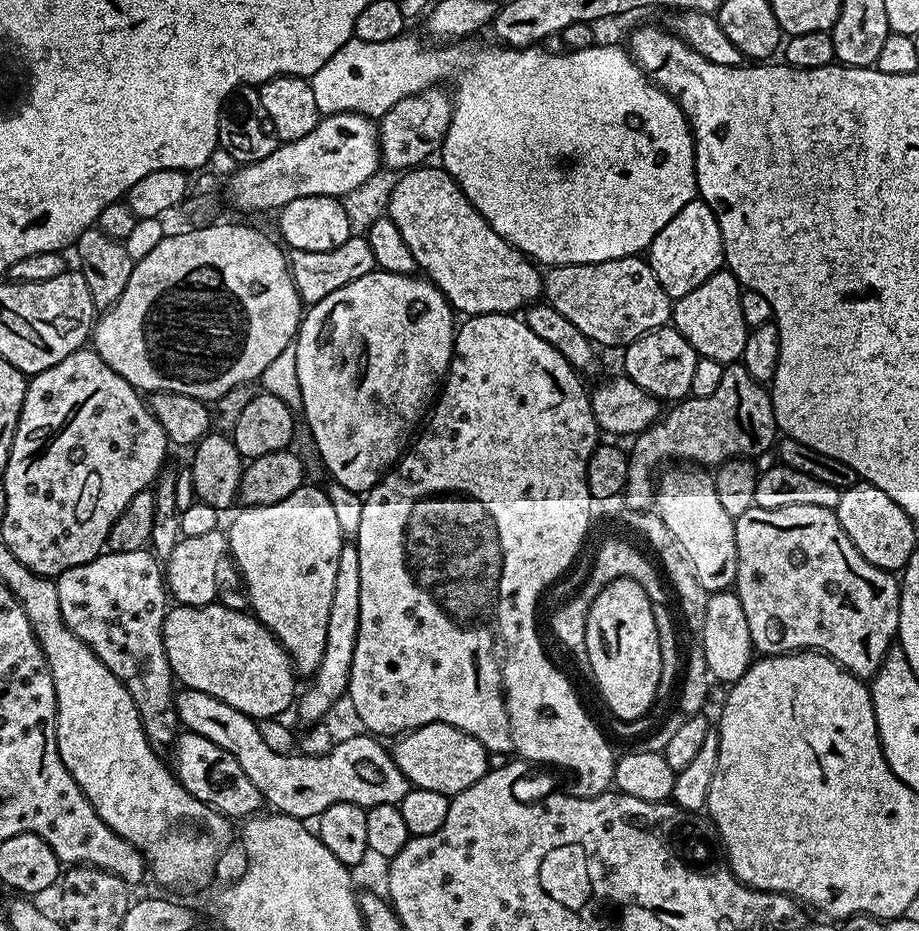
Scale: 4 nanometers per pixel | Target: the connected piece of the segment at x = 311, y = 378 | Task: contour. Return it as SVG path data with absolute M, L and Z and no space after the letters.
M379 270L370 274L362 274L362 278L357 278L355 282L346 282L346 286L342 286L342 290L334 290L334 294L326 294L326 298L322 298L322 302L311 305L303 313L300 331L297 332L294 341L298 358L298 386L302 394L302 413L304 412L304 420L308 423L308 432L312 435L313 442L316 443L316 452L320 455L321 462L328 467L328 472L332 475L331 479L335 483L346 486L346 490L351 492L366 494L384 477L385 472L395 465L406 441L417 431L418 425L425 419L426 409L437 399L438 389L441 387L444 377L448 375L448 367L452 361L452 347L456 341L458 327L457 321L452 321L452 316L454 317L452 305L431 280L421 278L416 274L399 276L393 272Z

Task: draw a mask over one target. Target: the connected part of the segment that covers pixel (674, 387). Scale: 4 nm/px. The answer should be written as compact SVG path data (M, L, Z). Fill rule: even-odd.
M671 326L654 328L645 336L639 336L634 343L627 345L623 352L623 375L630 377L651 396L664 402L679 402L691 393L690 381L694 378L694 366L698 357L690 342L686 342L686 338L682 338L682 334L675 328Z

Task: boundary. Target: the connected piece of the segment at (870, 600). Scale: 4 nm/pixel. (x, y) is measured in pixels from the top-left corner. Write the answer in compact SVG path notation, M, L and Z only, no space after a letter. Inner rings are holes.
M782 506L781 508L758 508L746 510L746 514L735 517L736 521L736 583L734 591L746 610L746 626L750 626L753 649L764 656L783 656L790 652L823 652L831 660L837 660L853 676L871 678L884 664L889 648L893 647L898 636L900 621L900 580L891 572L874 566L862 558L862 554L850 542L846 530L838 522L835 511L822 506Z

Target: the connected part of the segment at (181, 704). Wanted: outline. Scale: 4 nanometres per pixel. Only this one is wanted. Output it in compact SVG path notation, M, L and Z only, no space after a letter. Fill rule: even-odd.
M193 688L177 691L175 698L181 725L189 732L202 734L202 738L210 738L210 742L222 750L234 754L234 758L238 758L238 766L246 770L246 778L250 778L260 792L263 803L285 816L307 821L308 816L319 817L320 813L338 802L350 802L367 810L375 804L399 806L402 798L406 798L410 787L406 774L402 774L391 751L387 747L384 749L375 735L337 739L332 749L321 756L283 756L262 742L259 723L251 716L234 710L234 706L226 706L226 702Z

